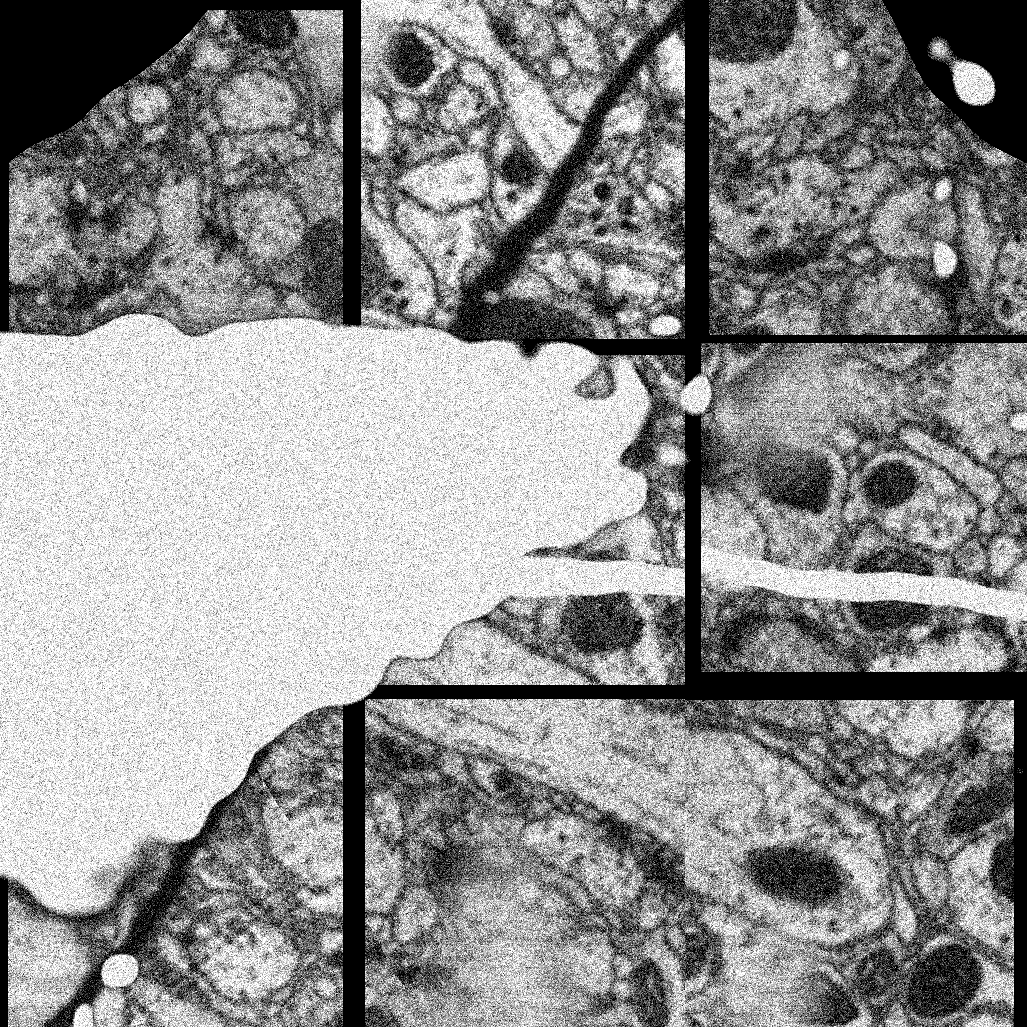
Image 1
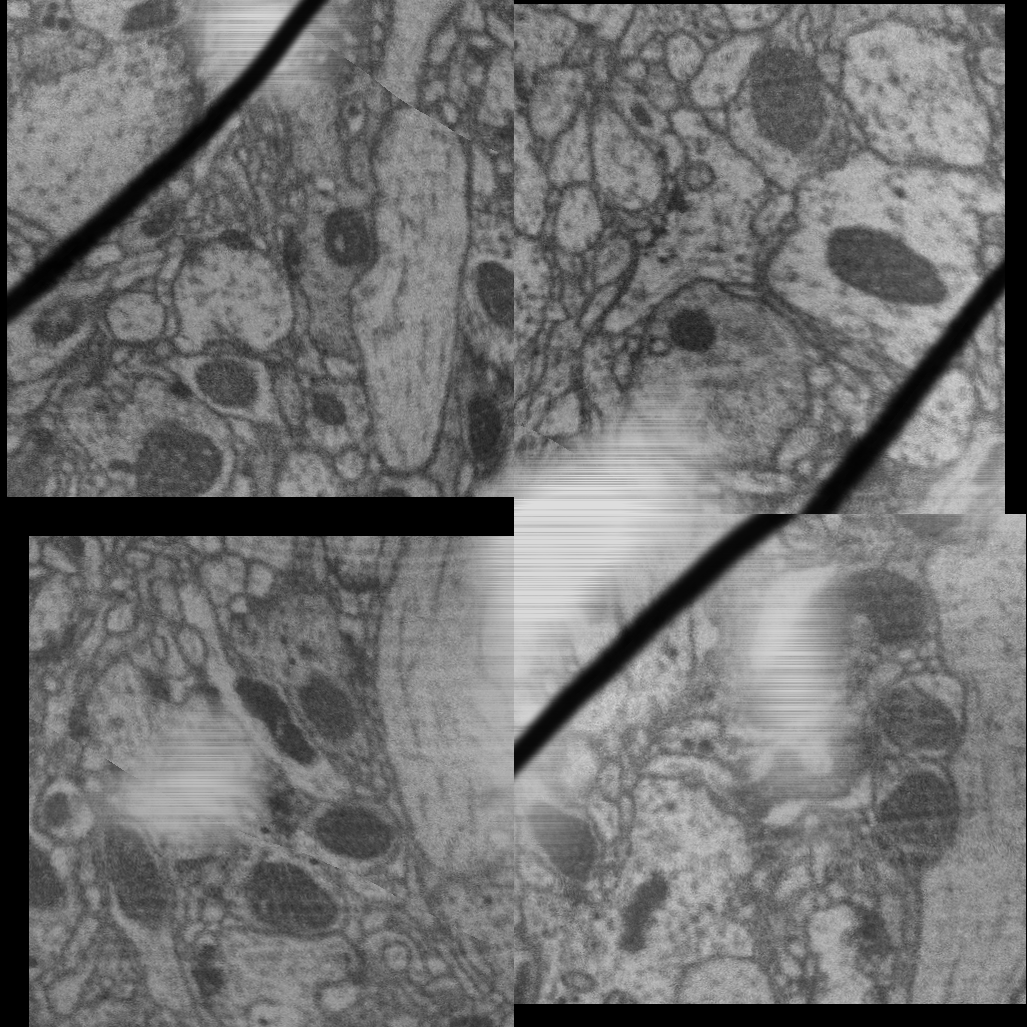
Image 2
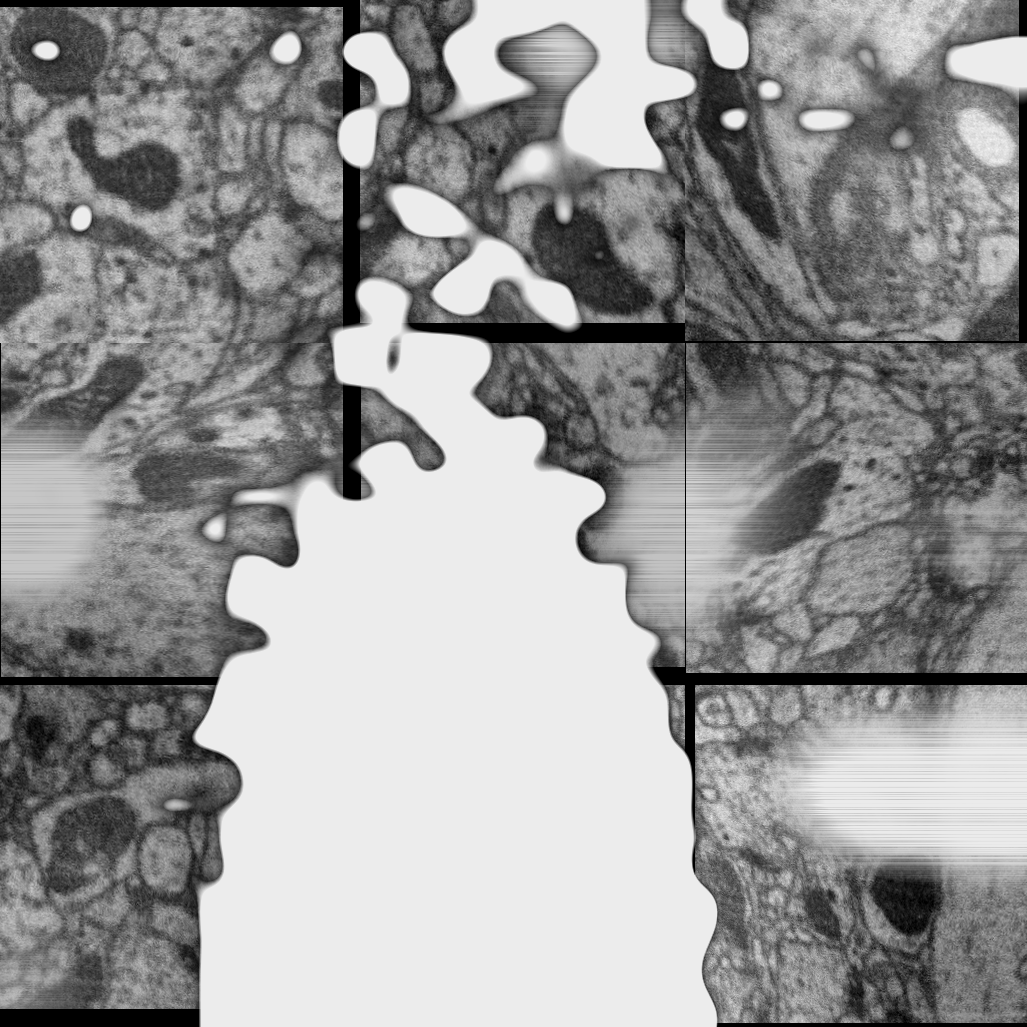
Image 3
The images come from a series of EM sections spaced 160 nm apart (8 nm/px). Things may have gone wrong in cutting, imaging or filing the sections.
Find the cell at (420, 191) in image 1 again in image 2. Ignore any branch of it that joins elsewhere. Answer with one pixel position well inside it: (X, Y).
(721, 78)

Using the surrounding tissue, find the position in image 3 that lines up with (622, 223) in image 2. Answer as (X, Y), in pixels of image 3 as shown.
(321, 238)

